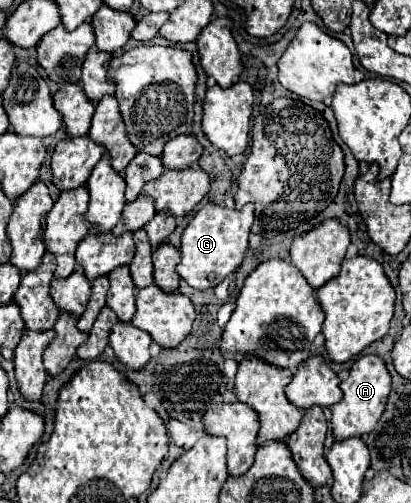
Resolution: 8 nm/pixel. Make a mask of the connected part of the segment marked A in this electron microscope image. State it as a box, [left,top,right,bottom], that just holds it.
[329,355,391,441]

